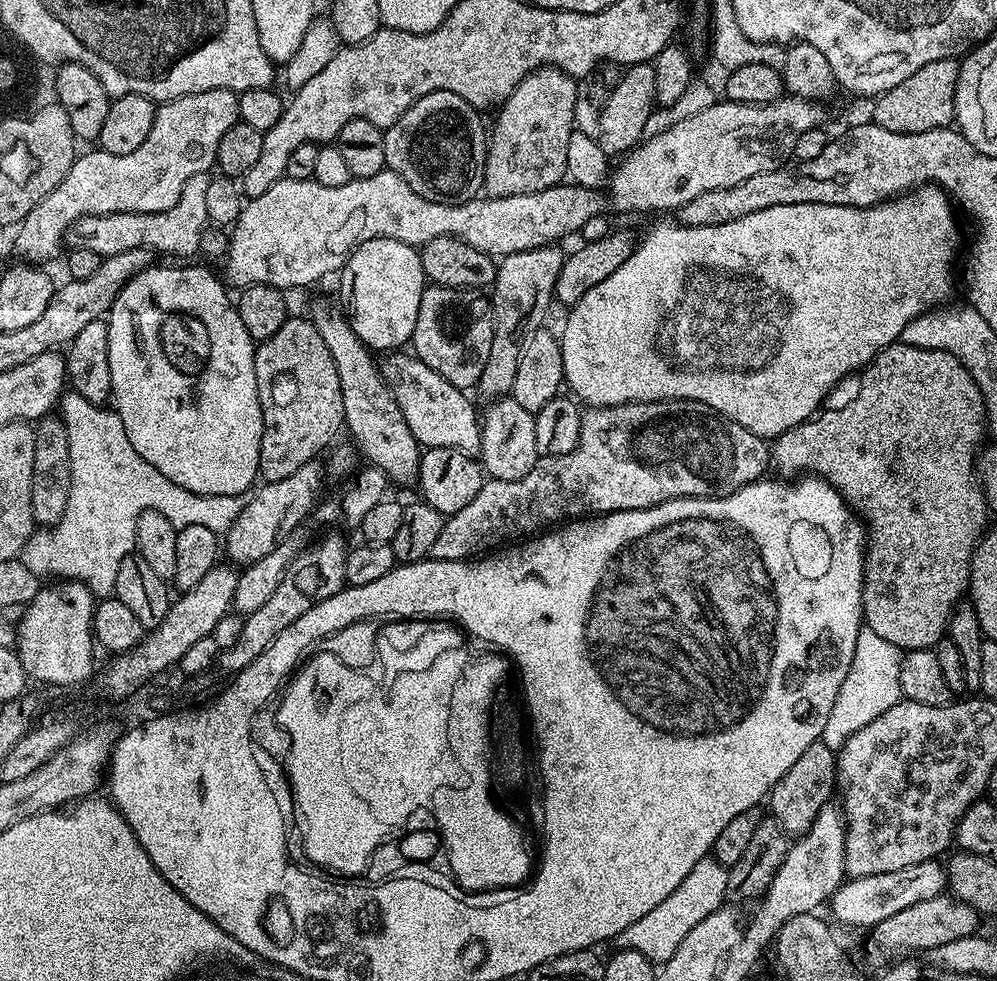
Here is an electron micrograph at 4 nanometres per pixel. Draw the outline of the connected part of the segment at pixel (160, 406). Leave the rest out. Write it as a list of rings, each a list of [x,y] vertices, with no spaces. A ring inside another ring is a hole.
[[[153,266],[147,268],[145,272],[139,272],[137,276],[130,278],[130,282],[126,282],[126,286],[122,286],[118,298],[114,298],[114,306],[106,317],[110,338],[110,382],[112,383],[110,400],[118,418],[122,418],[122,426],[126,426],[126,438],[130,438],[130,446],[134,446],[134,450],[138,450],[138,454],[146,458],[146,462],[150,462],[154,470],[158,470],[158,474],[170,478],[174,486],[182,486],[182,490],[199,496],[248,492],[257,483],[260,474],[260,447],[264,419],[258,398],[258,382],[254,374],[256,350],[250,334],[246,334],[246,326],[242,326],[242,318],[238,314],[233,297],[228,297],[229,289],[225,281],[221,277],[220,280],[208,268]]]

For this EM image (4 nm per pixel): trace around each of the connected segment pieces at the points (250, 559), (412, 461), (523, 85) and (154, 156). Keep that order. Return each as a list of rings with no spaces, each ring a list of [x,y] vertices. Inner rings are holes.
[[[314,459],[306,462],[306,466],[294,470],[290,478],[282,478],[282,482],[261,483],[249,495],[246,510],[242,510],[228,531],[223,533],[222,548],[227,559],[236,566],[253,564],[258,562],[258,558],[266,558],[266,554],[276,548],[281,538],[291,537],[292,531],[310,516],[314,505],[321,499],[320,487],[324,484],[324,476],[325,465],[319,459]]]
[[[316,300],[312,304],[310,319],[318,330],[318,335],[322,337],[322,342],[326,342],[326,350],[330,350],[330,358],[334,358],[334,366],[338,370],[344,407],[344,428],[352,435],[351,443],[358,449],[359,455],[369,456],[372,459],[369,460],[371,467],[382,470],[393,485],[415,485],[420,479],[421,446],[414,438],[414,434],[410,434],[410,426],[406,426],[406,418],[402,418],[402,410],[398,410],[398,402],[388,389],[388,383],[385,382],[377,361],[376,364],[372,361],[373,353],[361,342],[358,334],[354,334],[347,315],[337,305],[336,308],[328,300]]]
[[[539,68],[518,84],[499,105],[496,126],[491,127],[488,141],[488,157],[484,163],[483,191],[488,196],[513,196],[514,194],[534,194],[538,190],[553,188],[567,177],[566,150],[574,131],[576,120],[576,84],[560,68]]]
[[[206,90],[198,94],[186,94],[177,100],[165,100],[156,109],[154,126],[150,126],[150,134],[146,142],[138,146],[130,154],[110,154],[103,150],[77,155],[66,178],[26,218],[21,220],[15,229],[16,237],[12,244],[21,261],[36,262],[44,260],[47,256],[56,256],[60,247],[65,247],[65,236],[75,220],[81,216],[105,216],[119,212],[165,212],[178,202],[182,194],[182,186],[190,178],[207,173],[216,163],[218,142],[222,142],[222,134],[230,130],[240,120],[240,98],[237,93],[230,90]]]

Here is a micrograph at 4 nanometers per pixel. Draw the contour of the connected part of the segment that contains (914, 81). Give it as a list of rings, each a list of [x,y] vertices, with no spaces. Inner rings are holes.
[[[938,58],[938,62],[928,63],[922,70],[914,70],[910,78],[875,97],[871,123],[882,126],[882,130],[894,130],[894,134],[922,134],[926,130],[949,127],[956,119],[954,90],[959,73],[960,60],[956,58]]]

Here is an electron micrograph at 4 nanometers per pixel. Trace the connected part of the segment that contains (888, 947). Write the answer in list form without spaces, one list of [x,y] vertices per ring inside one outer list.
[[[951,894],[926,898],[926,902],[906,906],[906,910],[898,910],[898,914],[886,918],[886,922],[878,922],[870,932],[872,948],[880,956],[892,956],[900,951],[904,951],[904,954],[926,954],[931,948],[954,942],[954,938],[977,935],[979,928],[976,927],[980,920],[981,913],[977,912],[974,906],[956,899]]]

